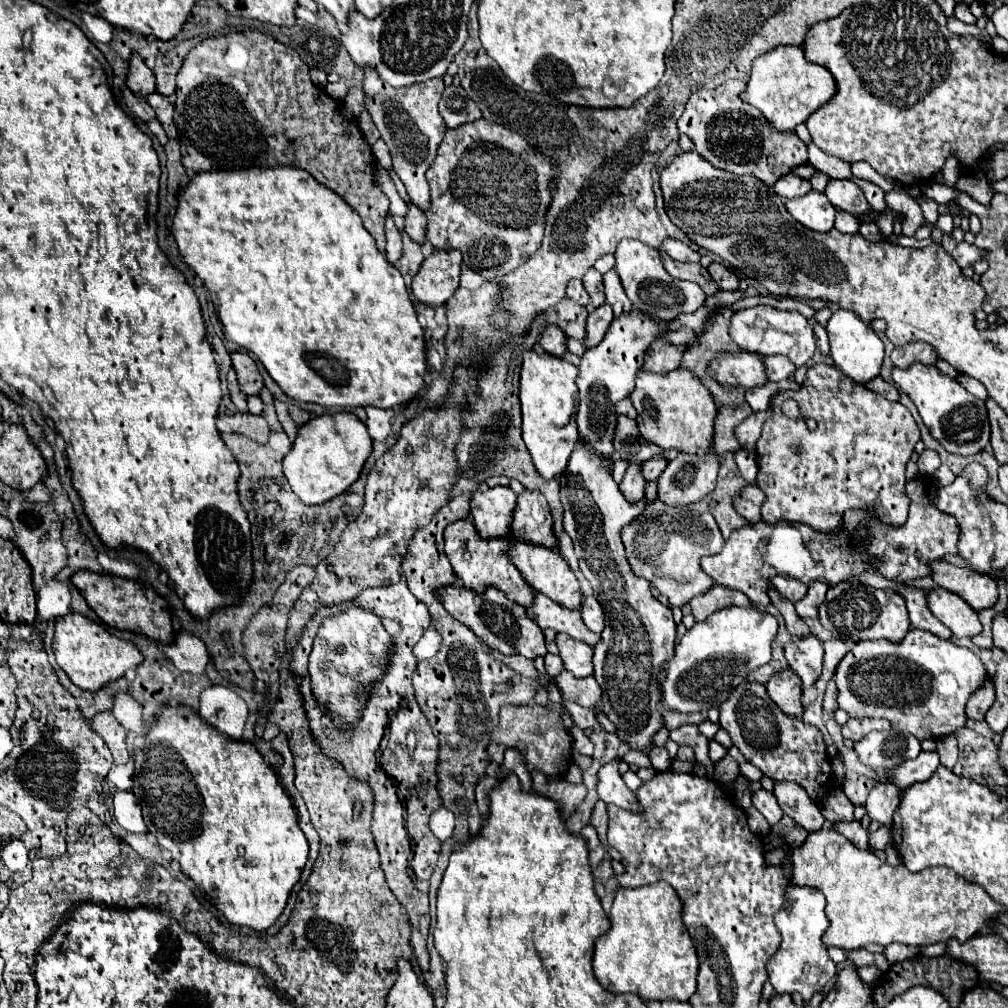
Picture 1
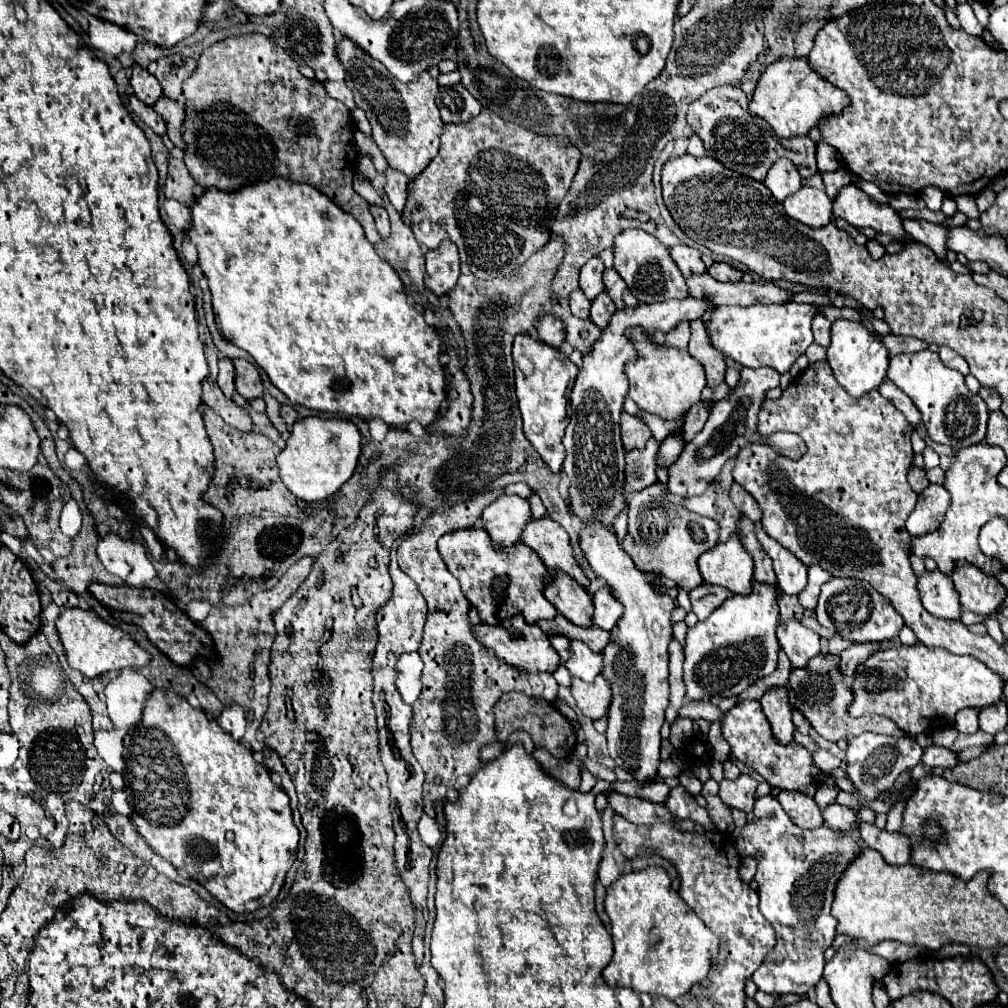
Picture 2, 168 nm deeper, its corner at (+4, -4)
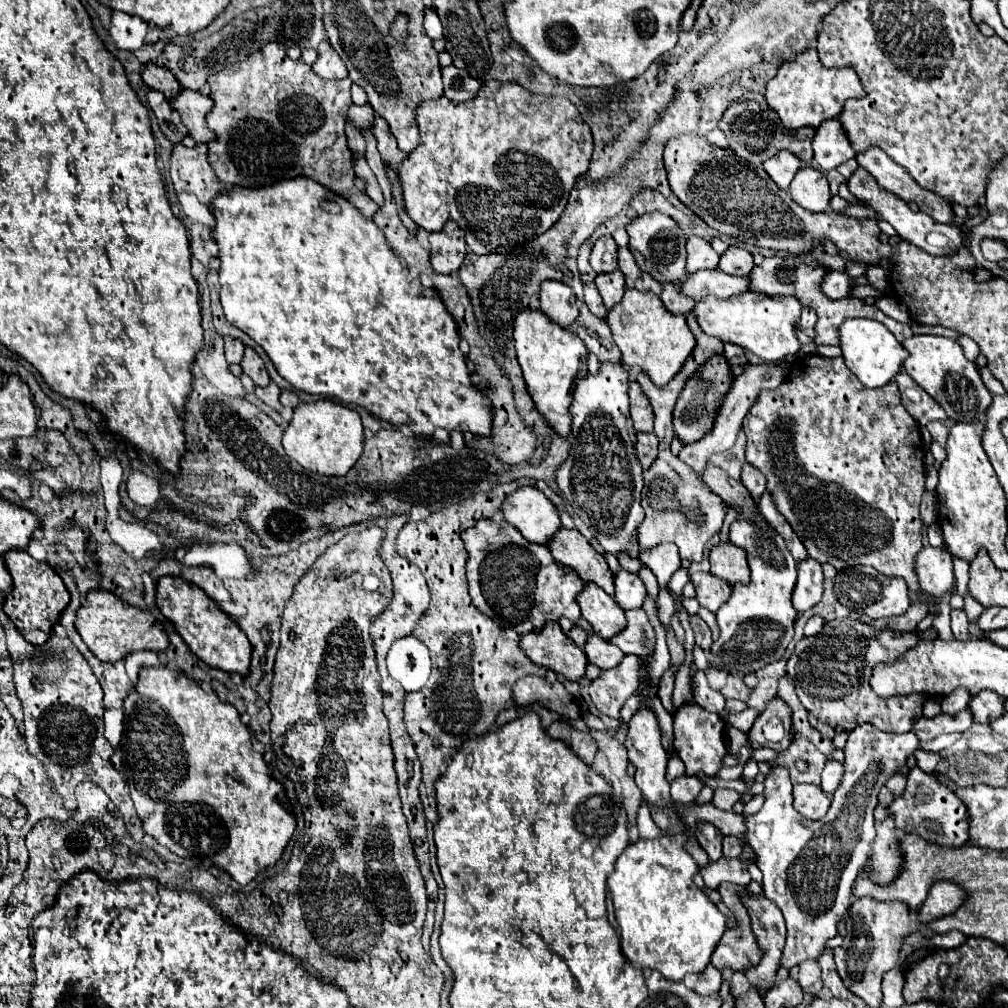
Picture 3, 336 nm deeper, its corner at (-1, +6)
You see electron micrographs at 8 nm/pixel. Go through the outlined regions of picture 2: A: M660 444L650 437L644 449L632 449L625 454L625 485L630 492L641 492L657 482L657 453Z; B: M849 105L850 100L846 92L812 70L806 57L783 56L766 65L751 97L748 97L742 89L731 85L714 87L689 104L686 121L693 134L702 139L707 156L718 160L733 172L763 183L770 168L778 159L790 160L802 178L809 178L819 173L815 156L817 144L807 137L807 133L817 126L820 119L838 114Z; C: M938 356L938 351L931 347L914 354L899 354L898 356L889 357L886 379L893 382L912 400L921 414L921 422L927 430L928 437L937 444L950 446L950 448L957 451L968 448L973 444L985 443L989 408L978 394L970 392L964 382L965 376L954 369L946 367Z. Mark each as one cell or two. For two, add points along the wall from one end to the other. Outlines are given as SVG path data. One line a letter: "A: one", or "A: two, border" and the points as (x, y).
A: one
B: two, border (750, 97), (748, 110), (761, 117), (779, 138), (806, 135)
C: one

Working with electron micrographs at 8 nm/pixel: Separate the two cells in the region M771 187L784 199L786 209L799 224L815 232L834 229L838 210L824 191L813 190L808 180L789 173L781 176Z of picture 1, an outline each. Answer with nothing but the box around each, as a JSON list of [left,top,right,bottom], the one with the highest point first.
[[771,173,813,200],[784,190,838,232]]

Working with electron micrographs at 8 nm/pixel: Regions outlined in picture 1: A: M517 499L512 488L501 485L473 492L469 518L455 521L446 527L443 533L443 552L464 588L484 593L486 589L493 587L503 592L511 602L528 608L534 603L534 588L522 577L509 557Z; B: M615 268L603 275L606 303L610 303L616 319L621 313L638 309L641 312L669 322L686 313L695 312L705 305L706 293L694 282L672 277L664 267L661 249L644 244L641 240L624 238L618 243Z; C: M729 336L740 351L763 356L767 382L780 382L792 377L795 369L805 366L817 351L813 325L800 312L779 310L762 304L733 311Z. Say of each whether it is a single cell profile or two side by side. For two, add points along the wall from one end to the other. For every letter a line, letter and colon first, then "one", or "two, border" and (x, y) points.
A: two, border (470, 516), (474, 528), (481, 537), (505, 537), (510, 539)
B: two, border (615, 268), (625, 295), (630, 300), (633, 308)
C: two, border (763, 357), (769, 354), (784, 355), (795, 368)

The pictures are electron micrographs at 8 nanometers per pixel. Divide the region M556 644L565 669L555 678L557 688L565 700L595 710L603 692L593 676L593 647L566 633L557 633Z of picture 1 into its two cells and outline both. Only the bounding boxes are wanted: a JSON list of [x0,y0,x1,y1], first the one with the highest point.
[[556,633,593,678],[555,669,602,710]]

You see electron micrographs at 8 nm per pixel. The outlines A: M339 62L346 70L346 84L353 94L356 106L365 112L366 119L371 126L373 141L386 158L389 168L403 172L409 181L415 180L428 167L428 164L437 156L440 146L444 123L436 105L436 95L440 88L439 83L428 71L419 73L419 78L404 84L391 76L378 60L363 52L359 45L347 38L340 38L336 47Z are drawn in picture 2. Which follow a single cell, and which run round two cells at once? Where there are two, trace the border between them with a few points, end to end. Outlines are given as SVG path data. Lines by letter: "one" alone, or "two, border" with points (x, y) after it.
A: one

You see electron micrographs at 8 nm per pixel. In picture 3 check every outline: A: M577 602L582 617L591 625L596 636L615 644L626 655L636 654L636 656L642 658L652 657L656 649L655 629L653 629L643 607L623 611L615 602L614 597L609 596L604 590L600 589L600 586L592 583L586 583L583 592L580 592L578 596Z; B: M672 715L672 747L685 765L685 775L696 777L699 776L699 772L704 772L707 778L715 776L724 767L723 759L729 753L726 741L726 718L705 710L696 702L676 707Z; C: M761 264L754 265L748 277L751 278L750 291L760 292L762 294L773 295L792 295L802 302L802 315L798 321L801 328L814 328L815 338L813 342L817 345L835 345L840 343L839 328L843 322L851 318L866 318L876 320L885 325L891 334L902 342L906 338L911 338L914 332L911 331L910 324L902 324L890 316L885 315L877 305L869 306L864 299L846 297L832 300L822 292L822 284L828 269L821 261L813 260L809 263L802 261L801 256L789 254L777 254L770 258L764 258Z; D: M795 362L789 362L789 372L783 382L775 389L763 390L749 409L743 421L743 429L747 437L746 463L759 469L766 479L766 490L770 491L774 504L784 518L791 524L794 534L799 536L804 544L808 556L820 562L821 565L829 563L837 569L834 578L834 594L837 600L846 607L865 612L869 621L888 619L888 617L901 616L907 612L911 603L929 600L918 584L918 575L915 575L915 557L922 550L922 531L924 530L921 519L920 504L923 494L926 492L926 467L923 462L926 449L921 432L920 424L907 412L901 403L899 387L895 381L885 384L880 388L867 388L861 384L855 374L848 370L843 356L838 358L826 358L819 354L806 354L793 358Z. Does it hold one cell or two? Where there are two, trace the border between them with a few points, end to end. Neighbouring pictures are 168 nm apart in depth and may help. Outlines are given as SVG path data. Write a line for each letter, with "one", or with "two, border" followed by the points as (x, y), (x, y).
A: two, border (625, 611), (626, 623), (608, 640)
B: one
C: two, border (803, 306), (808, 306), (815, 313), (814, 327)
D: two, border (837, 571), (849, 566), (866, 564), (888, 576), (900, 576), (907, 586), (912, 602)

